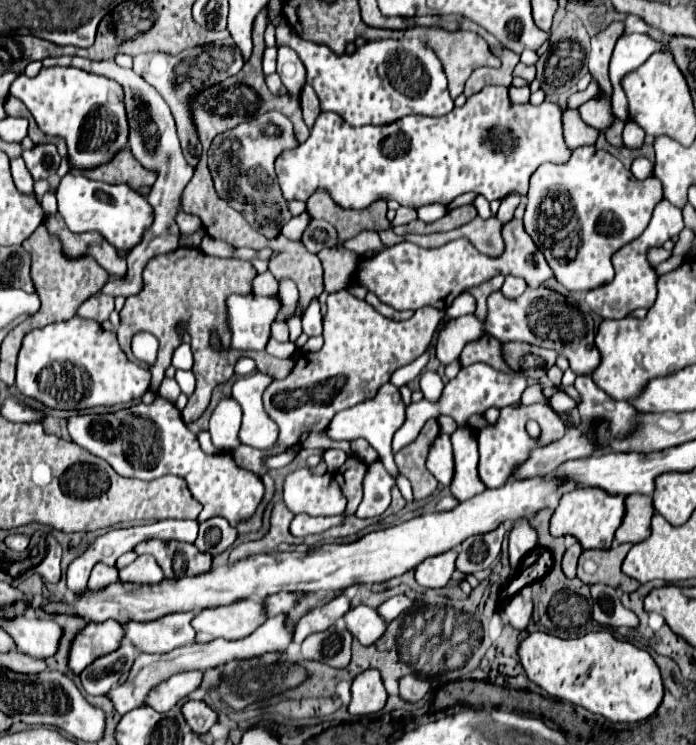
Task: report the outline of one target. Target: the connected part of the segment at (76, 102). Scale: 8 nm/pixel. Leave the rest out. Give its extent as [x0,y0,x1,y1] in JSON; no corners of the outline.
[10,66,128,168]

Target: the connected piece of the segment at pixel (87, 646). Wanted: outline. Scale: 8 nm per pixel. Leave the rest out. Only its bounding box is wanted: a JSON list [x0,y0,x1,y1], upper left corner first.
[68,620,124,674]

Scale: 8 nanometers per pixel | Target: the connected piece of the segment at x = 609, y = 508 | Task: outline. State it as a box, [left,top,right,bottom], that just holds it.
[550,488,622,550]

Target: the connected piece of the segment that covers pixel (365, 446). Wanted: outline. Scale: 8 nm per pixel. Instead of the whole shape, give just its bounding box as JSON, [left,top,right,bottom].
[352,438,378,464]

